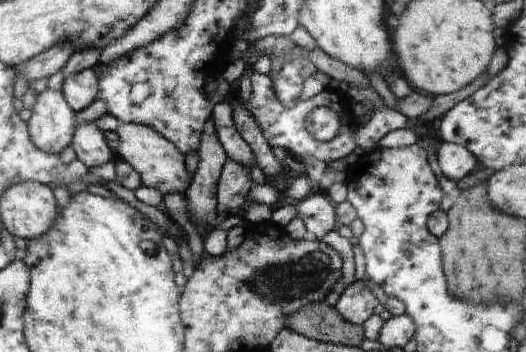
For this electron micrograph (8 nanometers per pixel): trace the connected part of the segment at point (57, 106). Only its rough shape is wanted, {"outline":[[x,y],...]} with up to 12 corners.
{"outline":[[61,90],[38,95],[28,121],[43,152],[73,143],[76,112]]}

